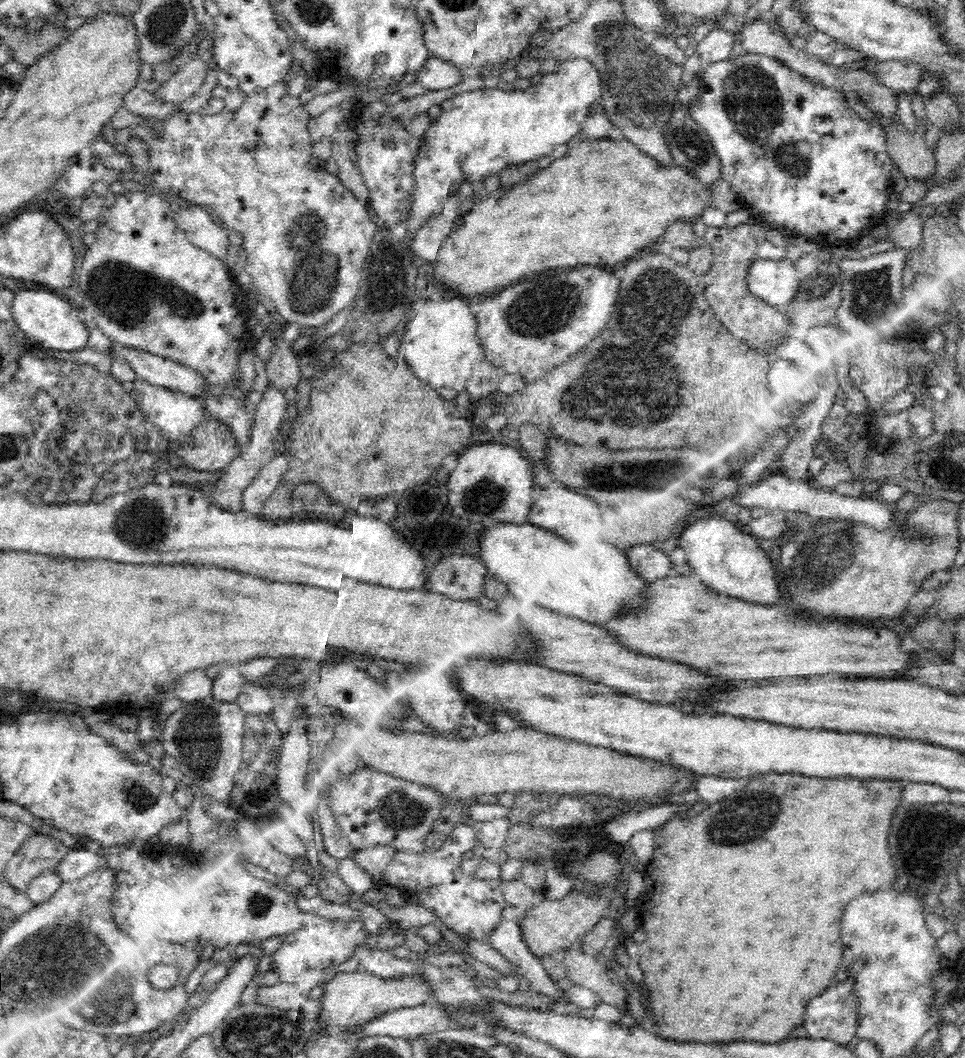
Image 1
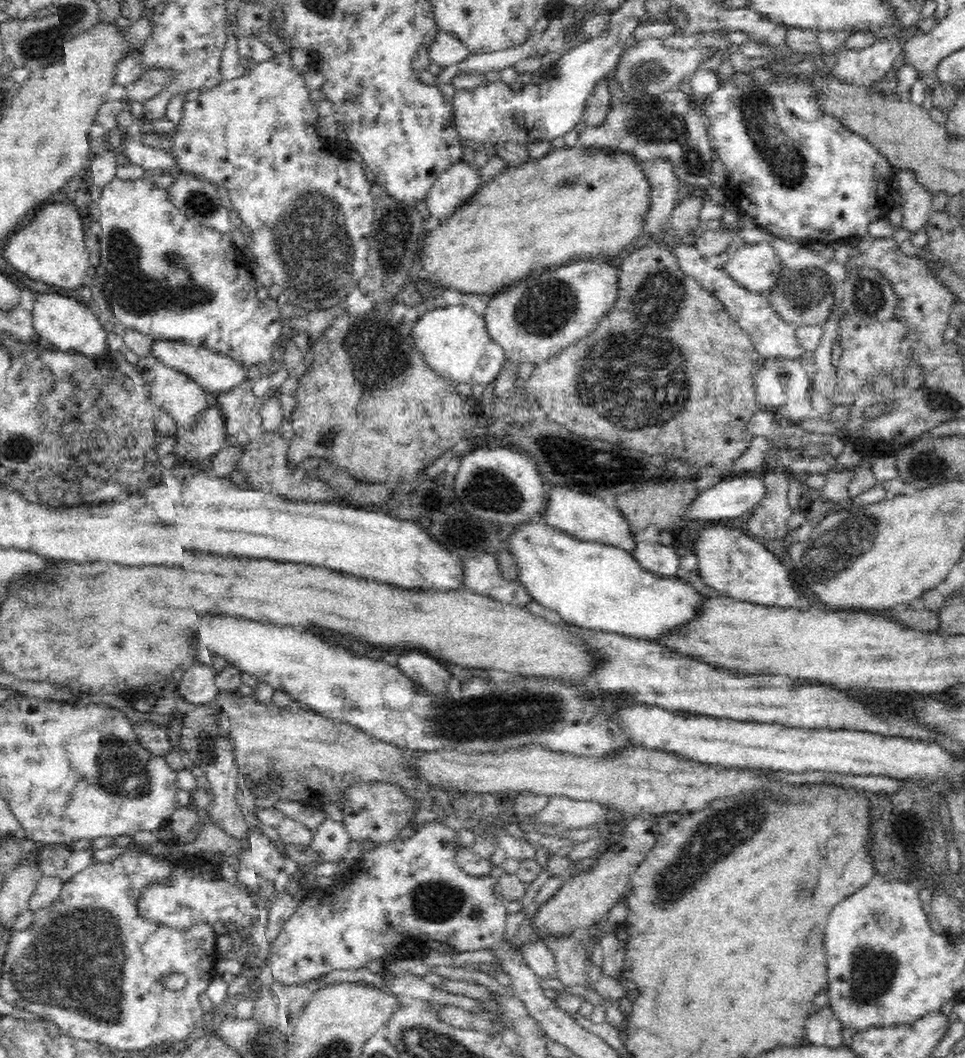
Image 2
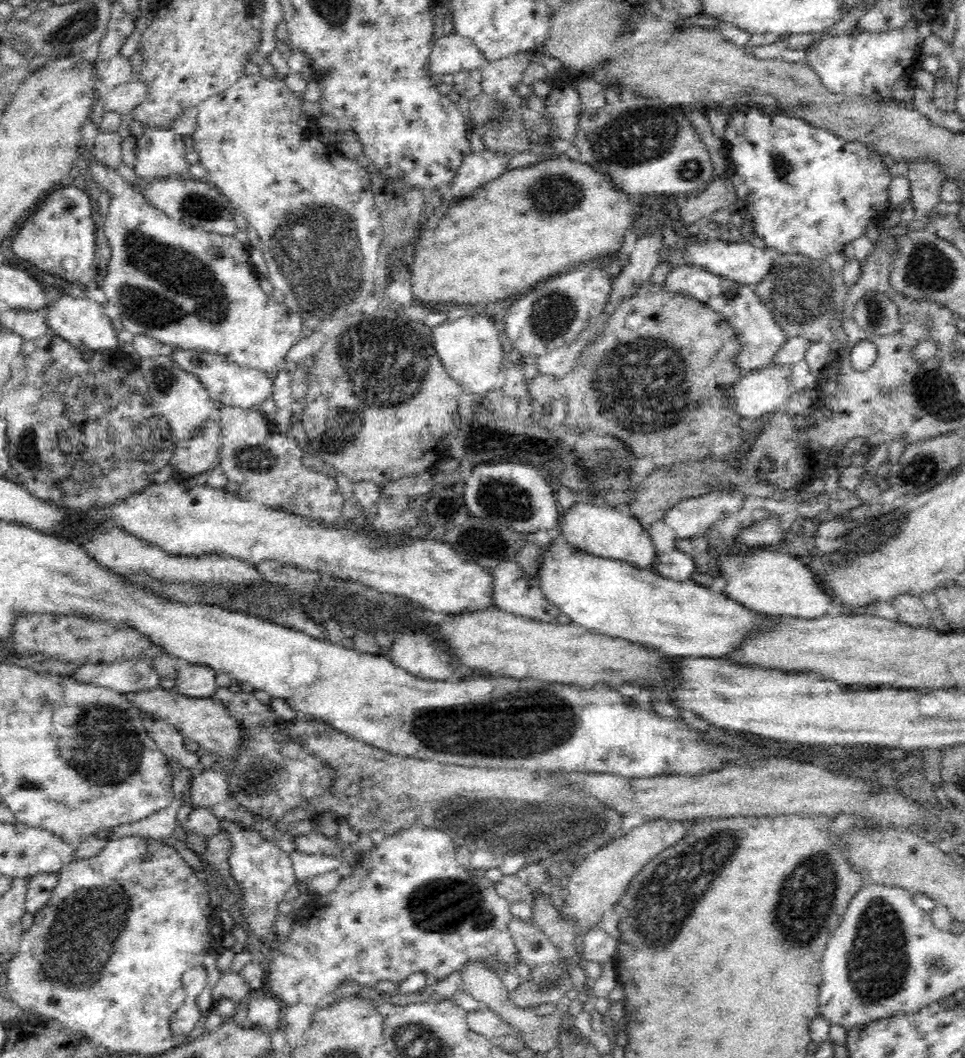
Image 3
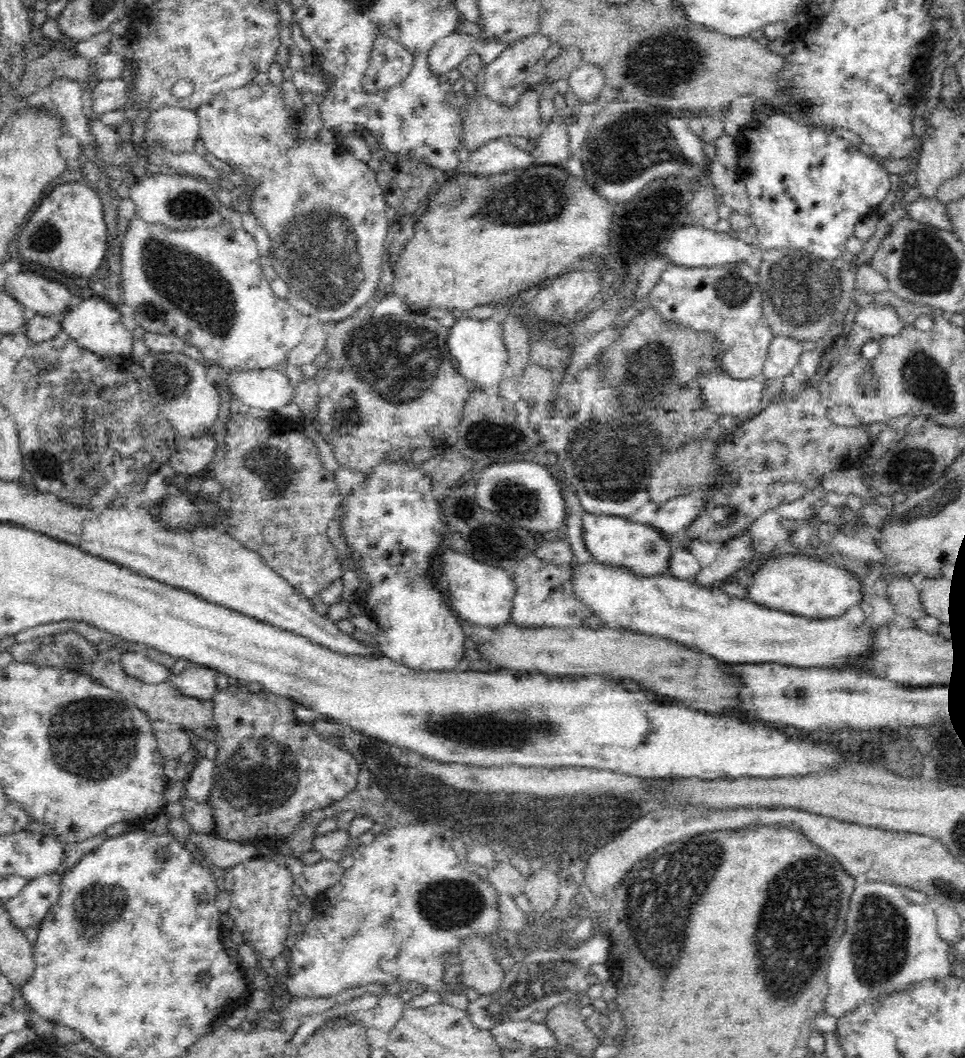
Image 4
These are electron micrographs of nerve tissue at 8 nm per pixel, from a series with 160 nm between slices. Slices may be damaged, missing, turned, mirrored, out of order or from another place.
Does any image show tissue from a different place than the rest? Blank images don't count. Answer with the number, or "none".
none

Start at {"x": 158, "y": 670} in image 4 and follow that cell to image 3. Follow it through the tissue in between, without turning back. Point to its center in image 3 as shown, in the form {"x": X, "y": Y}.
{"x": 137, "y": 674}

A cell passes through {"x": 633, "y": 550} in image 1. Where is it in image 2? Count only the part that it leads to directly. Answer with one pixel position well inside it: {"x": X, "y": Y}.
{"x": 665, "y": 560}

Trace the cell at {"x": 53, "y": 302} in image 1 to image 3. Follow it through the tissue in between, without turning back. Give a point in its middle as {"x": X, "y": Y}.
{"x": 83, "y": 323}

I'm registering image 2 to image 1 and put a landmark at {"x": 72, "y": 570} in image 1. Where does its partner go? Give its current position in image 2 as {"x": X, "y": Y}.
{"x": 79, "y": 569}

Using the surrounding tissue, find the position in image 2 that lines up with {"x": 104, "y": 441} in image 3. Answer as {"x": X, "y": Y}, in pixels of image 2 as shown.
{"x": 106, "y": 450}

